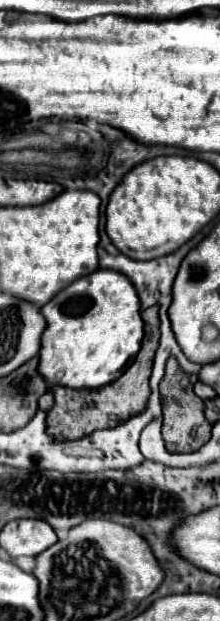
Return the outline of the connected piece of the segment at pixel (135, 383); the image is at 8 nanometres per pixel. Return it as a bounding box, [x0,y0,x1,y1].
[46,308,158,440]

